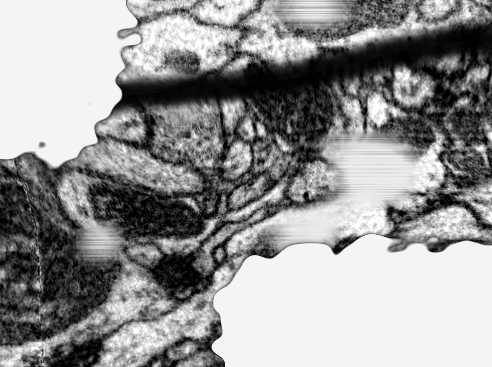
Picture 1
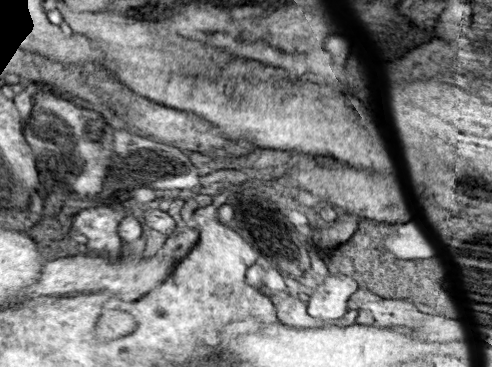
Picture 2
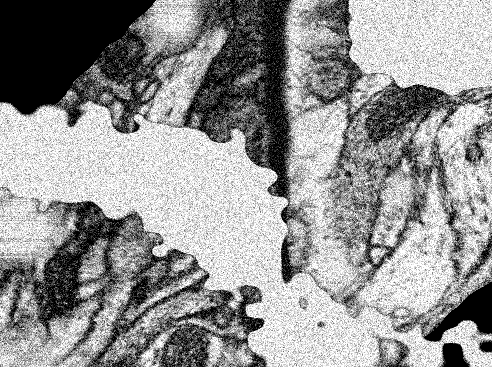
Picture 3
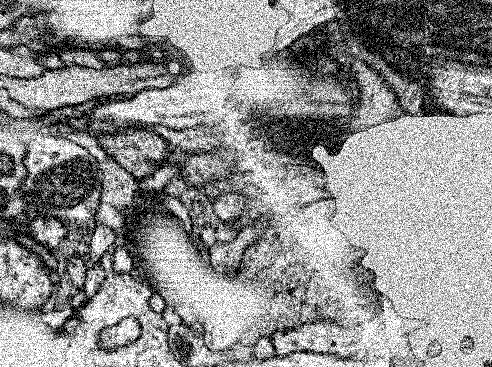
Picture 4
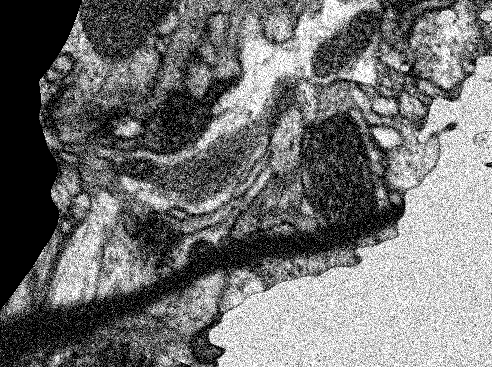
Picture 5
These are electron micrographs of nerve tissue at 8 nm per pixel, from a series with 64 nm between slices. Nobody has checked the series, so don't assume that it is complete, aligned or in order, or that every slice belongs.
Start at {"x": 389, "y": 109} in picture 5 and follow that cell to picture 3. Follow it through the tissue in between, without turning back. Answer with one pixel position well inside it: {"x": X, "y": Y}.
{"x": 246, "y": 357}

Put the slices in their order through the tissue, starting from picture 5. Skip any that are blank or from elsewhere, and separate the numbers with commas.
5, 1, 4, 3, 2

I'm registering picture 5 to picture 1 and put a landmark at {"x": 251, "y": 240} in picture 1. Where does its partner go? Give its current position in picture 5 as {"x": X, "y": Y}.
{"x": 215, "y": 188}

